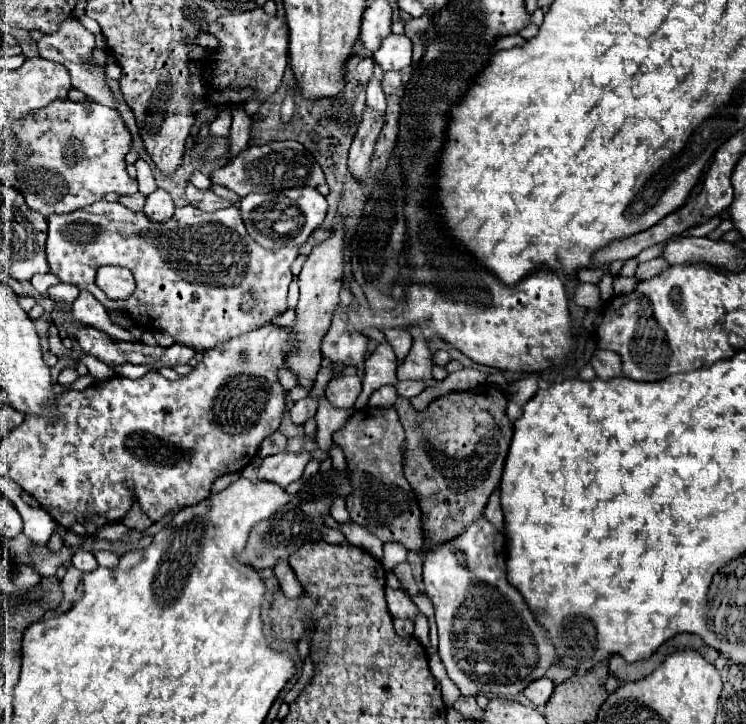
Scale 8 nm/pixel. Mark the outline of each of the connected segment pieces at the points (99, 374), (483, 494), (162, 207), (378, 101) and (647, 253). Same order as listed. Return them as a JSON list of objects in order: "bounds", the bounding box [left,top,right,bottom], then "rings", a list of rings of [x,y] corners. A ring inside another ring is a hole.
[{"bounds":[81,356,115,380],"rings":[[[85,356],[85,358],[81,358],[81,362],[89,368],[89,372],[91,372],[91,376],[95,376],[95,380],[107,380],[107,378],[111,378],[115,374],[107,364],[103,364],[95,356]]]},{"bounds":[395,386,513,552],"rings":[[[489,386],[489,398],[473,392],[451,392],[433,400],[423,412],[415,412],[407,398],[397,398],[395,408],[405,428],[405,478],[409,484],[419,484],[421,478],[433,478],[439,486],[437,500],[421,500],[423,514],[421,530],[425,532],[423,552],[433,544],[445,544],[461,534],[477,516],[483,514],[493,490],[499,486],[505,456],[513,436],[513,424],[505,414],[507,398],[497,388]]]},{"bounds":[143,188,173,222],"rings":[[[157,188],[151,196],[147,196],[143,212],[147,212],[147,216],[151,216],[153,222],[167,220],[173,216],[173,200],[165,190]]]},{"bounds":[367,64,385,114],"rings":[[[375,64],[371,82],[369,82],[369,86],[367,86],[367,104],[369,104],[371,108],[377,108],[381,114],[385,114],[385,94],[383,94],[383,88],[381,88],[383,74],[385,74],[385,72],[381,70],[381,66]]]},{"bounds":[635,243,664,262],"rings":[[[664,243],[657,244],[655,246],[643,250],[635,258],[637,258],[639,262],[646,262],[651,259],[658,258],[661,256],[663,248],[664,248]]]}]

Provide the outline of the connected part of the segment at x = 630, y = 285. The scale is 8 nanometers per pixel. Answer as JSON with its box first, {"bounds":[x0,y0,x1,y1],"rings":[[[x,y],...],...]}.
{"bounds":[613,276,637,294],"rings":[[[615,276],[613,286],[615,286],[615,294],[629,294],[629,292],[633,292],[633,290],[635,290],[635,286],[637,286],[637,278]]]}

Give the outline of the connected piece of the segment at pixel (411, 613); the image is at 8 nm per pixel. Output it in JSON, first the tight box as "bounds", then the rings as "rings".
{"bounds":[385,586,417,618],"rings":[[[387,586],[385,588],[385,598],[387,598],[387,606],[389,606],[389,612],[391,612],[393,618],[415,618],[417,606],[401,590],[395,590],[395,588]]]}

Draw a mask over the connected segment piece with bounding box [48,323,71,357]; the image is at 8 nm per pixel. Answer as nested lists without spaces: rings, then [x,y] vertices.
[[[55,323],[49,327],[48,334],[49,350],[58,357],[70,356],[71,351],[64,347],[62,339],[59,337],[59,330]]]

